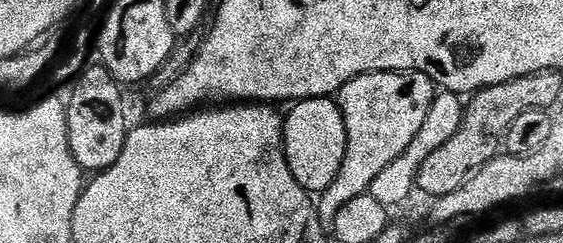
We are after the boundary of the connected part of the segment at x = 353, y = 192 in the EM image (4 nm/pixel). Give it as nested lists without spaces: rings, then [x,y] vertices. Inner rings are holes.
[[[413,71],[411,73],[367,73],[361,77],[355,77],[350,83],[346,83],[338,94],[338,104],[344,122],[346,123],[346,159],[342,159],[342,171],[338,171],[338,179],[334,179],[334,183],[330,183],[330,187],[326,187],[326,191],[319,194],[318,197],[318,217],[324,220],[324,223],[330,223],[338,215],[338,211],[346,203],[350,203],[350,199],[358,199],[365,196],[371,190],[374,179],[378,179],[378,175],[387,167],[389,163],[394,163],[394,159],[398,159],[398,155],[402,155],[402,151],[406,151],[406,147],[410,147],[410,142],[413,141],[414,135],[418,135],[418,130],[422,128],[422,123],[426,123],[426,115],[430,115],[430,107],[434,103],[438,86],[434,84],[422,71]]]

